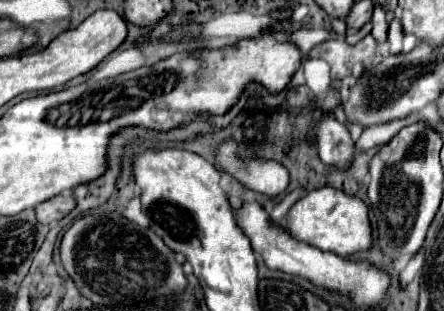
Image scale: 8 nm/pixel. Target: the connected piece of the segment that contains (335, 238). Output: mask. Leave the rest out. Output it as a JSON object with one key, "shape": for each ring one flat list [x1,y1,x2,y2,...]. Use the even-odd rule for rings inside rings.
{"shape":[[322,186,316,190,310,190,304,198,300,198,288,212,290,222,288,222,288,232,302,240,308,242,320,250,336,252,338,256,352,256,360,254,372,248,374,238,372,238,372,226,368,220,368,206,358,198,358,196,348,196,342,190]]}

